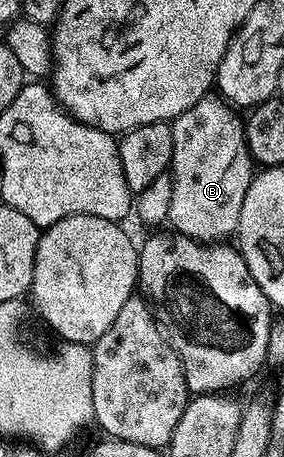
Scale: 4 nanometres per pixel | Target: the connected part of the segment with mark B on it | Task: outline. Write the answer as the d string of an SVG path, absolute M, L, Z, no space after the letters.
M221 96L201 98L188 112L184 112L172 122L172 160L169 175L172 184L172 208L169 225L177 233L194 238L197 242L218 244L235 233L240 220L240 208L244 208L244 196L256 173L256 163L250 157L246 143L244 118L235 107Z

